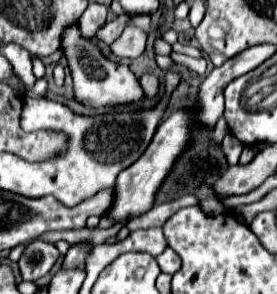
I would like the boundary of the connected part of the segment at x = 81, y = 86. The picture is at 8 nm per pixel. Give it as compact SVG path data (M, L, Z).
M73 25L63 33L63 45L65 57L69 61L69 69L73 75L73 85L75 85L75 99L83 103L85 107L117 107L117 105L133 105L141 103L145 99L145 93L139 85L139 79L129 71L125 65L117 65L109 59L105 59L99 49L95 39L83 39L79 33L79 27Z

